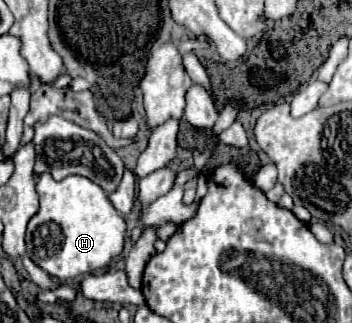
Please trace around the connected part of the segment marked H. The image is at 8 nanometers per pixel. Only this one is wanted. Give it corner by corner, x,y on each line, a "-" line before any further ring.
42,174
36,184
40,210
28,222
26,254
58,280
70,280
90,274
120,256
126,240
126,222
110,204
108,194
84,176
68,176
56,182
50,174

